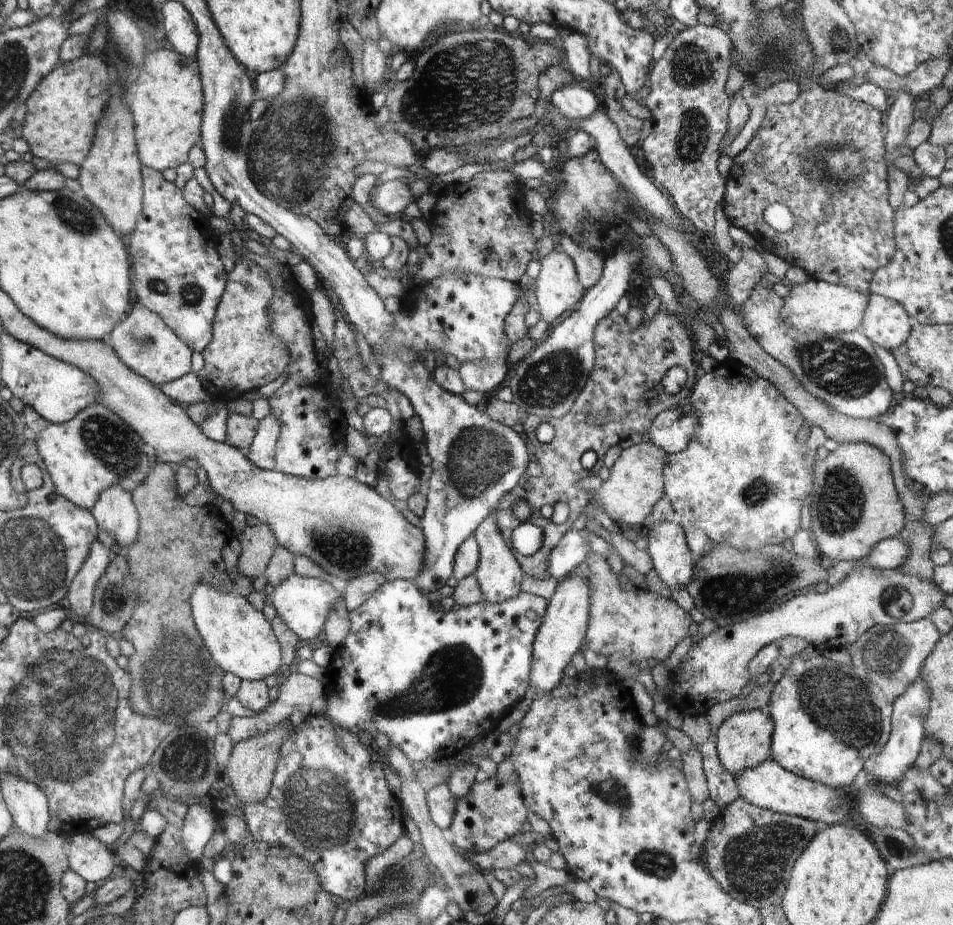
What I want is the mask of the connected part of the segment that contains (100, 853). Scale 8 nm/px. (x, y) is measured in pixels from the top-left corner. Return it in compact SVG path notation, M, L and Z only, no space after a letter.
M88 833L70 837L66 852L70 857L70 869L84 878L86 883L100 883L114 870L114 860L108 848L100 840L88 836Z

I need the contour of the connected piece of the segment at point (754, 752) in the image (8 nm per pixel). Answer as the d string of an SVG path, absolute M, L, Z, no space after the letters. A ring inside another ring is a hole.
M758 709L742 711L729 716L715 732L717 753L722 766L738 778L744 770L762 765L770 756L770 740L773 740L772 730L775 730L771 715Z

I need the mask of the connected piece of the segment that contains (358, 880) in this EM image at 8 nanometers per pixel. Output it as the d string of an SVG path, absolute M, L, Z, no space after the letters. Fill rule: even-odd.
M322 715L305 719L283 746L267 801L243 804L240 809L249 831L248 839L288 846L294 854L304 854L304 858L314 856L308 860L320 870L326 890L351 902L365 893L366 862L388 850L404 834L400 802L392 796L384 780L382 764L370 758L369 749L351 731L336 730Z

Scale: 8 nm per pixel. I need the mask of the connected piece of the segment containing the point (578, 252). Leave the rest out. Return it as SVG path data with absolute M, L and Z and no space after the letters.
M566 234L557 236L560 250L564 251L575 263L579 281L584 287L591 289L603 276L606 258L598 251L580 246Z

